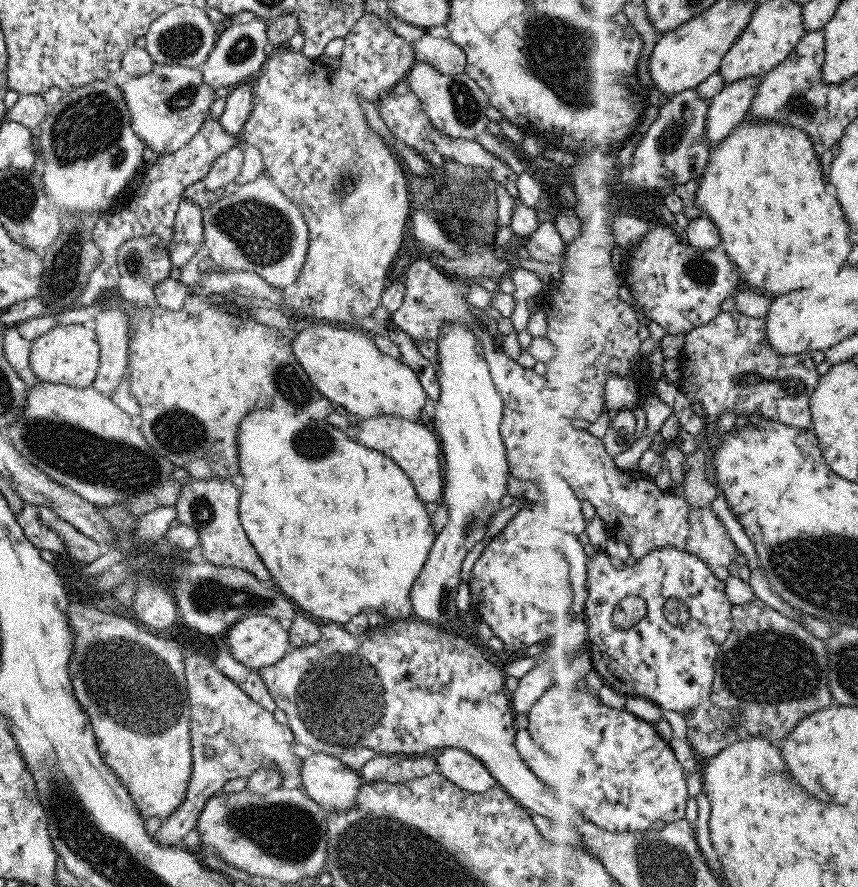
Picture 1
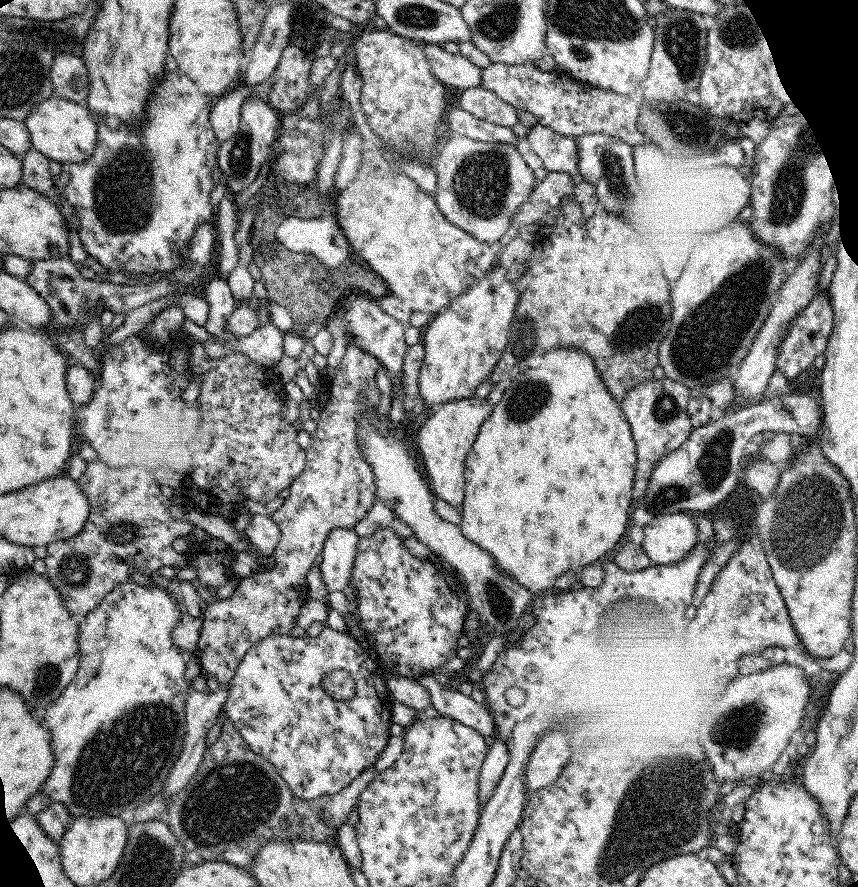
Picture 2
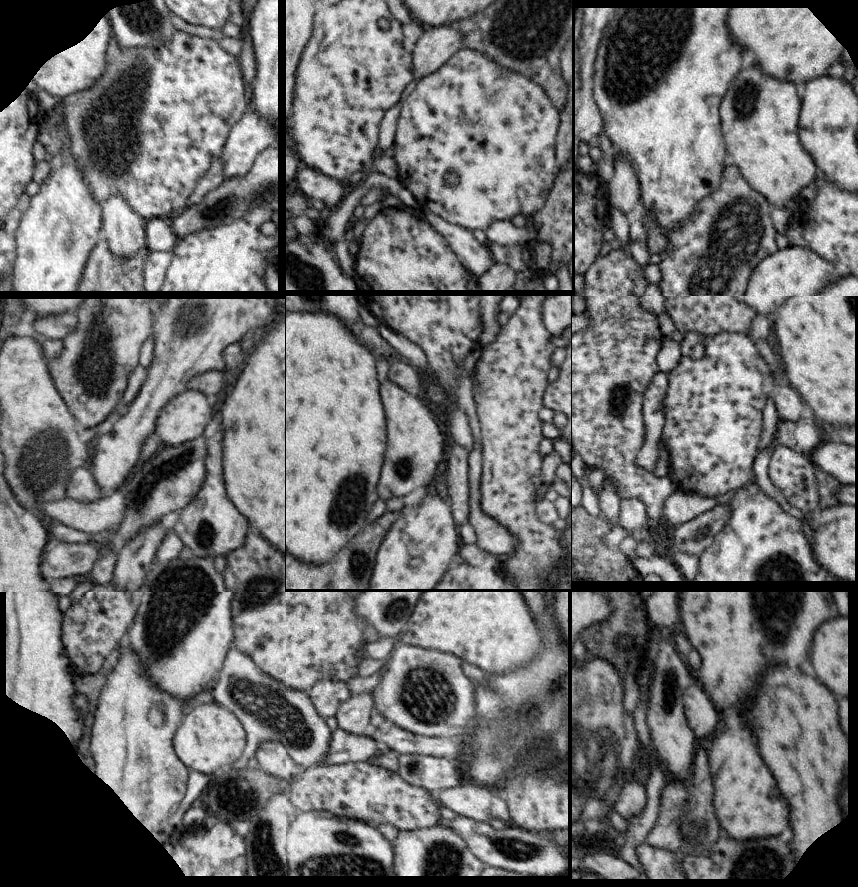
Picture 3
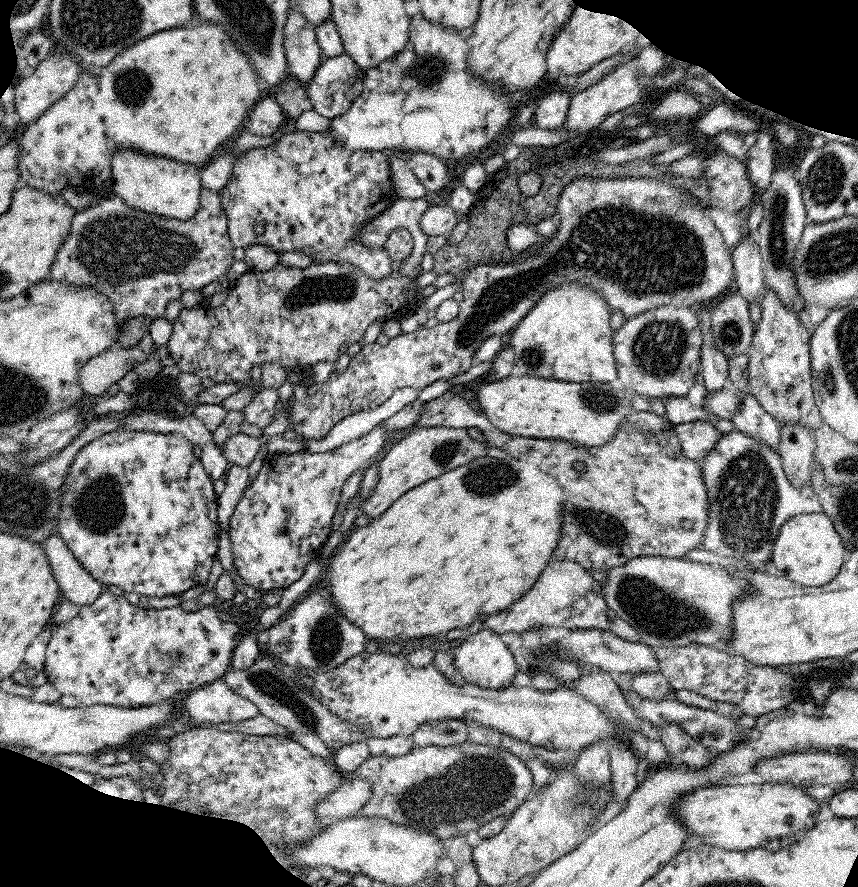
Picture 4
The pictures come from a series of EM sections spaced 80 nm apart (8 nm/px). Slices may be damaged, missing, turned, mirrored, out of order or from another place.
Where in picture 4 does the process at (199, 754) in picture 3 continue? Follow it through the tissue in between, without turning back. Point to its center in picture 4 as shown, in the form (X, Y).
(807, 551)

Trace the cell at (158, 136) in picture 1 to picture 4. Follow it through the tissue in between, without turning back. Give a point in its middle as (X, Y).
(834, 264)

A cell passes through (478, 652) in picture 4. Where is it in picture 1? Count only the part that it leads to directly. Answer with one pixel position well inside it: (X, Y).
(257, 642)

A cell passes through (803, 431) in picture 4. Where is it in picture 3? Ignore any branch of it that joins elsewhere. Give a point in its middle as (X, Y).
(276, 758)

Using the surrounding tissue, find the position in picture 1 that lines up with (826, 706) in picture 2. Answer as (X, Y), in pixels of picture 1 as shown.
(206, 859)

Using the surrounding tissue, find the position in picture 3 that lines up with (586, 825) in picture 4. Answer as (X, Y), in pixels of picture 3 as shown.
(17, 452)

